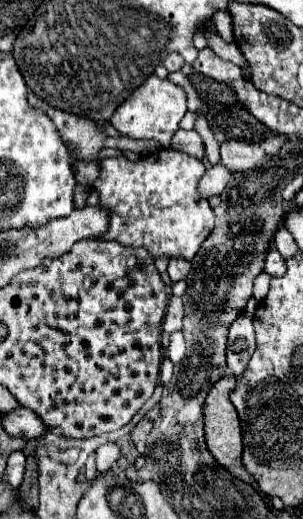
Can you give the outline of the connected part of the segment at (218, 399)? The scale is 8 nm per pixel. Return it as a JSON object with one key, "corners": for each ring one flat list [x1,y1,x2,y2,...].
{"corners":[[222,377,220,381,214,383,214,387,210,389,206,403,204,403,204,431,206,431,206,445,208,451,214,455,214,459,226,467,234,477,250,483,252,475,244,469,242,465,242,427,240,427,240,419,238,413,234,409,234,405,230,403,230,391,236,387,236,379,234,377]]}

